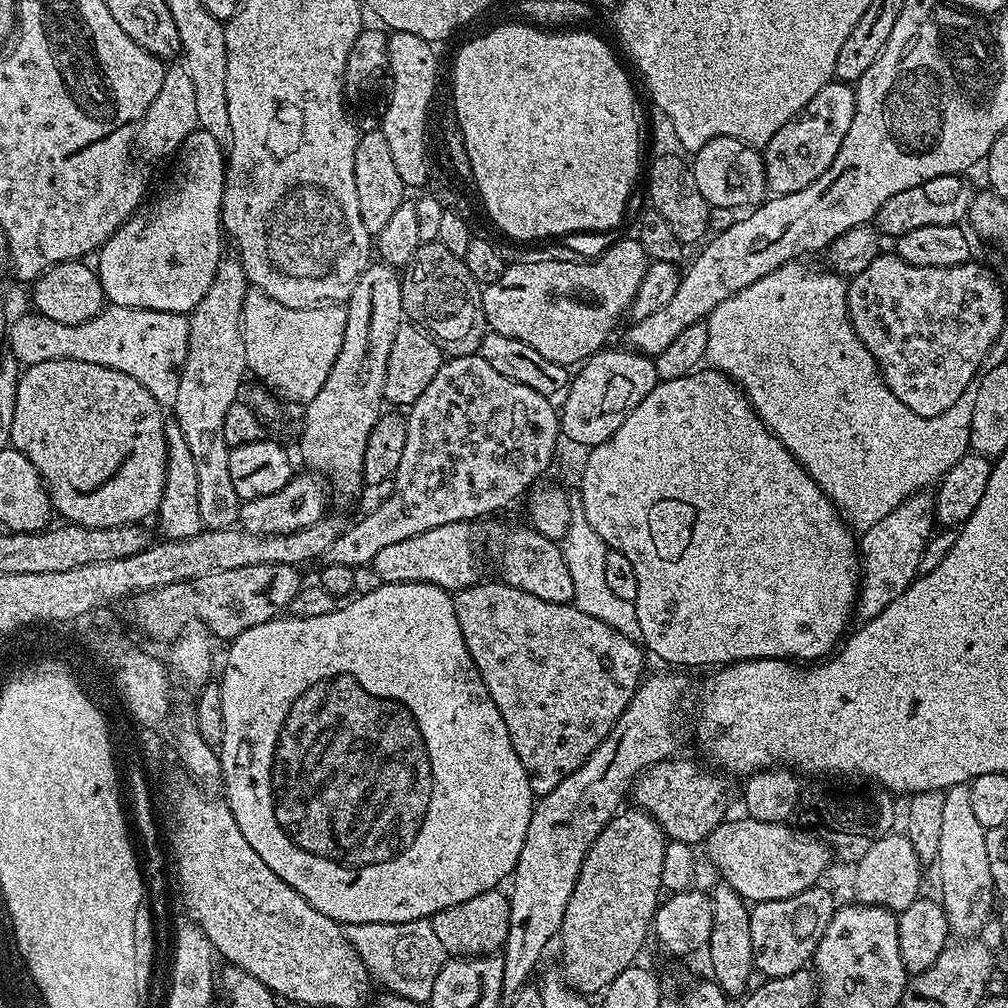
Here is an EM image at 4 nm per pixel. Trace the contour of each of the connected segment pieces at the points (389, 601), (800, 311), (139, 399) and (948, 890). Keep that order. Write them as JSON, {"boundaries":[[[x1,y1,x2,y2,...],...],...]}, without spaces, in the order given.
{"boundaries":[[[384,583,374,594,356,596,349,599,345,606,338,606,330,614,321,614,319,618,302,618,301,616,281,615,270,622,262,622,258,626,250,626,242,634,238,634,235,640,227,645,228,661,224,664,224,673,218,677,220,693,222,694,222,719,223,733,222,742,218,746,221,762,221,774,223,776,222,793,230,814,234,814,234,822,238,822,238,830,258,850,262,862,282,878,314,910,326,914,326,918,335,920,337,924,361,924,362,922,414,922,415,920,427,920,434,914,446,910,450,906,458,906,458,902,466,902,474,898,474,894,482,894,486,890,503,885,516,870,516,863,522,850,522,842,526,838,526,826,530,826,534,793,530,782,526,778,526,770,522,762,518,762,518,754,514,754,514,746,510,742,510,734,506,730,506,722,502,722,502,714,498,714,498,706,494,706,494,698,486,690,486,682,478,674,474,662,470,658,470,650,466,650,466,642,462,638,462,630,458,627,458,614,454,614,454,602,448,589,439,588,433,584,386,584]],[[808,262,783,264,778,270,766,274,766,278,758,278,758,282,746,286,746,290,738,290,738,294,726,298,726,302,718,302,718,306,714,306,712,313,706,317,708,329,704,358,716,371,724,372,735,384,739,384,748,396,754,411,760,415,760,420,776,435,778,442,782,442,782,446,786,446,792,457,807,470,810,478,818,482,818,486,840,509,849,525,853,529,863,530,882,522,882,518,886,518,886,514,890,514,890,510,897,508,908,496,923,493,927,489,924,488,927,484,935,485,940,477,946,474,946,470,950,470,950,466,958,462,958,458,962,458,970,451,970,422,974,418,974,401,978,398,978,383,973,382,970,386,966,386,966,390,962,390,962,398,958,398,958,402,954,402,954,406,950,406,950,410,942,414,937,416,914,414,914,410,910,410,906,402,898,402,898,398,894,398,870,350,866,350,858,334,854,334,854,326,848,317,848,286,845,277,821,268,811,268]],[[51,360,50,362,38,362,37,364,29,364,21,371,20,381,18,382,18,394,14,398,14,422,10,426,10,444,22,454,26,454,26,458,30,458,30,462,34,462,34,466,38,470,38,474,44,477,48,495,52,498,53,509,57,513,60,512,63,518,69,524,81,524,87,528,113,528,114,526,122,526,124,524,140,524,148,515,159,513,160,503,162,502,162,494,166,486,166,462,168,461,168,447,166,446,166,434,164,433,164,421,166,419,165,409,154,398,154,394,150,394,150,390,146,390,146,386,142,386,142,382,137,382,134,378,130,378,130,374,122,374,122,370,110,370,106,366,94,366,94,362,74,362,73,360]],[[955,784,953,788,944,792,944,797,946,802,942,813,940,846,938,846,938,858,934,865,934,871,940,875,938,899,944,905,949,933,956,938,976,938,981,935,980,931,987,926,988,915,992,916,994,912,994,909,992,910,994,889,990,874,990,854,986,854,986,830,974,814,968,784]]]}

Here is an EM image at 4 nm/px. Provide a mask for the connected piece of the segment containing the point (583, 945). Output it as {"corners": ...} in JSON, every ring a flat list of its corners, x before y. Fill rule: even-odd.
{"corners":[[631,811,617,812,590,846,582,862,578,882,574,882,574,894,570,894,570,902,566,902,566,914,558,933,560,960,564,963,562,975,569,986,585,994,603,993,610,982,622,974,622,970,637,963,636,955,650,940,652,920,656,917,656,895,662,892,662,858,666,854,666,837,650,813]]}

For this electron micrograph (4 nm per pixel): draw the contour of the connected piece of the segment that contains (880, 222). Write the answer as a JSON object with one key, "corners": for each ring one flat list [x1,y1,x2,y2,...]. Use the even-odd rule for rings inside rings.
{"corners":[[964,174,939,176,930,178,930,182,922,182,918,186,910,186,910,190,901,190,894,198,886,198,876,212,875,227,885,237,895,238,922,226,950,226,960,224,965,219,972,205,974,187]]}

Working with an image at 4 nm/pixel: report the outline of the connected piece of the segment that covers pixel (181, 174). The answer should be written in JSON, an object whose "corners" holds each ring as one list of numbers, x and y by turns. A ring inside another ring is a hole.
{"corners":[[197,127,174,153,175,160,172,185,153,204,145,203,133,212,132,217,98,249,94,267,108,304,191,314,194,306,202,302,206,290,210,290,210,282,214,282,214,270,218,270,222,258,220,207,224,201,226,152,214,134,206,134,206,130]]}

